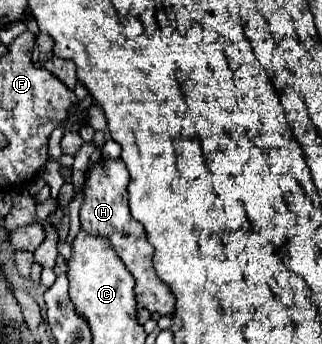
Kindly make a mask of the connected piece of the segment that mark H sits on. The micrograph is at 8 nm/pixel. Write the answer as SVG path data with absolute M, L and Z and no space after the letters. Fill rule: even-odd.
M100 159L100 163L90 169L86 173L86 185L84 185L84 201L82 201L82 209L80 209L80 223L84 229L88 229L88 233L96 233L96 235L106 235L112 249L118 253L118 257L122 259L122 263L126 265L126 269L132 273L136 285L134 285L134 293L136 293L136 303L138 307L148 309L150 313L158 313L162 315L170 315L172 313L172 293L168 293L168 287L156 277L156 271L152 267L152 255L154 249L150 247L144 227L130 215L128 209L128 169L120 159Z

